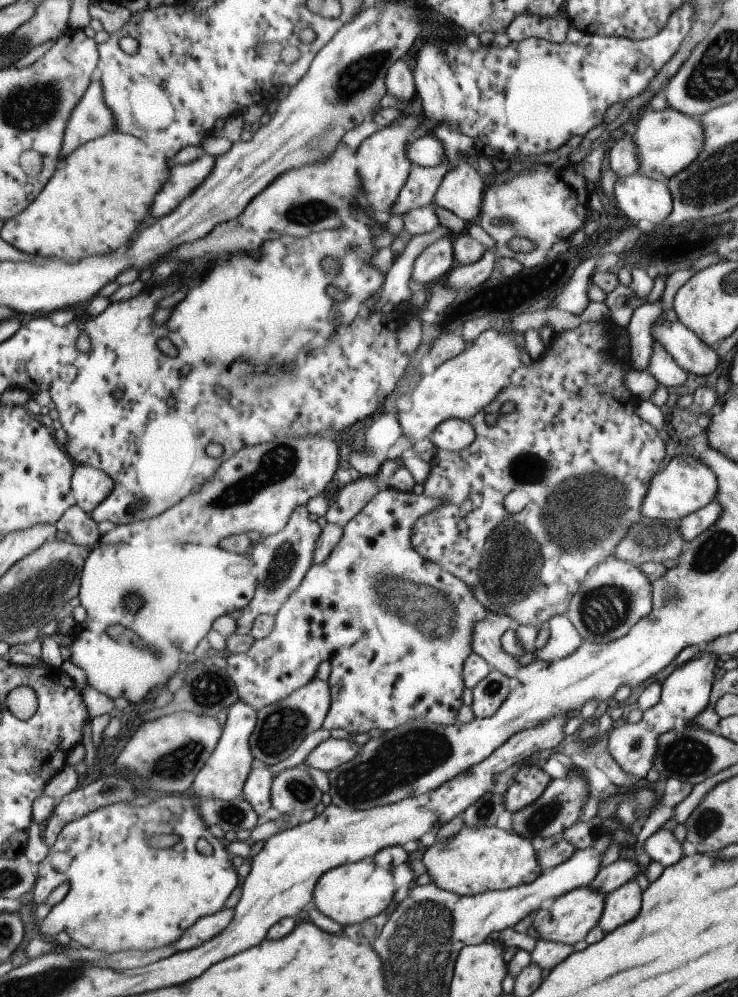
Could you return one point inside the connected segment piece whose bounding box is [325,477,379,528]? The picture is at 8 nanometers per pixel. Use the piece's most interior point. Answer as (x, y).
(353, 497)

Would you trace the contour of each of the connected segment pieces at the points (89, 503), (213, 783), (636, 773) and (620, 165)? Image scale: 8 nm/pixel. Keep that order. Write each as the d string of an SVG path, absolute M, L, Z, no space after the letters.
M80 464L74 469L71 491L75 504L89 515L100 502L104 502L108 498L112 488L114 488L112 478L99 468Z
M242 698L231 704L218 744L194 779L192 792L197 800L214 798L231 801L243 794L244 784L246 784L246 779L252 770L253 756L249 740L257 722L257 711L246 704Z
M642 721L616 724L609 734L608 752L624 772L637 780L644 780L648 770L654 766L659 735Z
M628 131L623 138L614 140L608 152L608 158L618 179L638 172L640 162L638 162L638 154L634 146L634 134Z

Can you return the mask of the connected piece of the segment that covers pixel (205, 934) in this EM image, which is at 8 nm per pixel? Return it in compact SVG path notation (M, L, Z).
M224 908L216 914L204 916L196 921L194 926L185 930L183 935L174 943L174 948L180 951L196 948L217 934L220 934L234 918L235 908Z

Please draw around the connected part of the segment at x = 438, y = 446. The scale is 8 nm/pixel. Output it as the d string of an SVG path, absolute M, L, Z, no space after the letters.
M448 419L441 422L429 439L436 450L460 451L474 442L476 432L469 421Z

